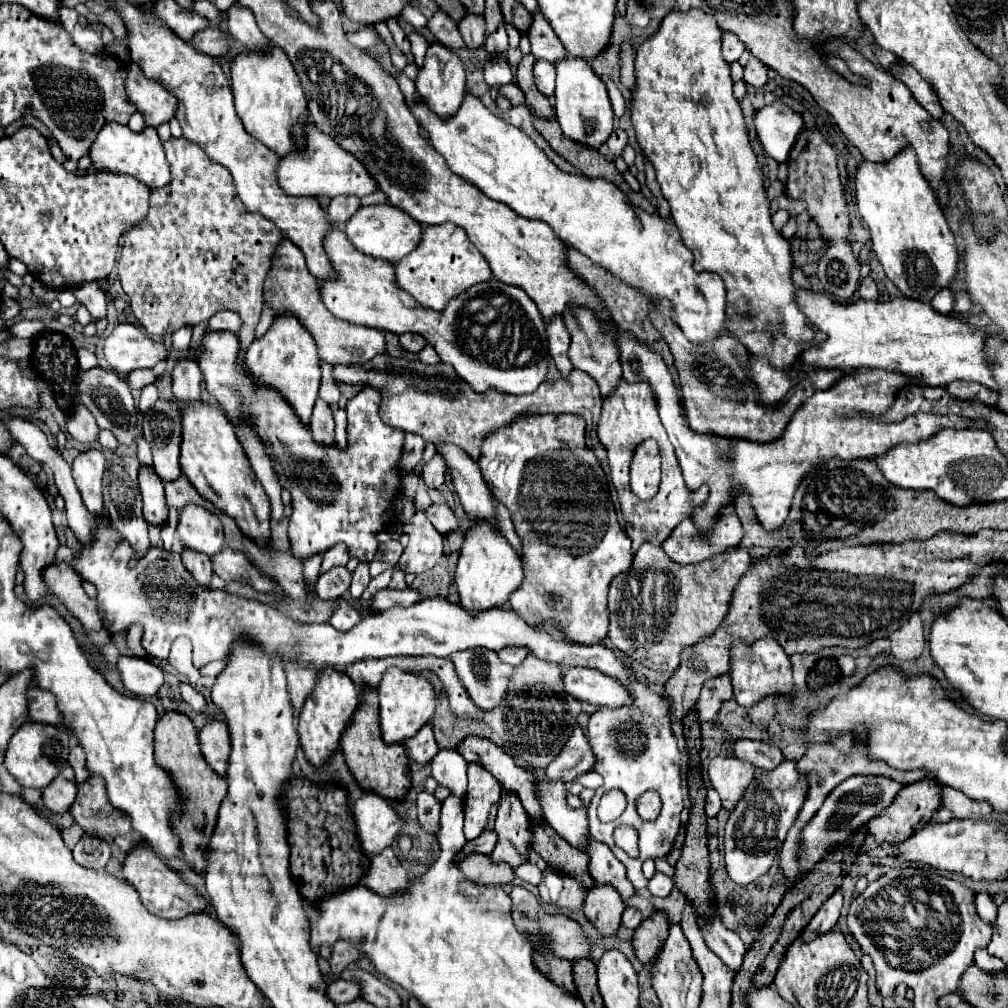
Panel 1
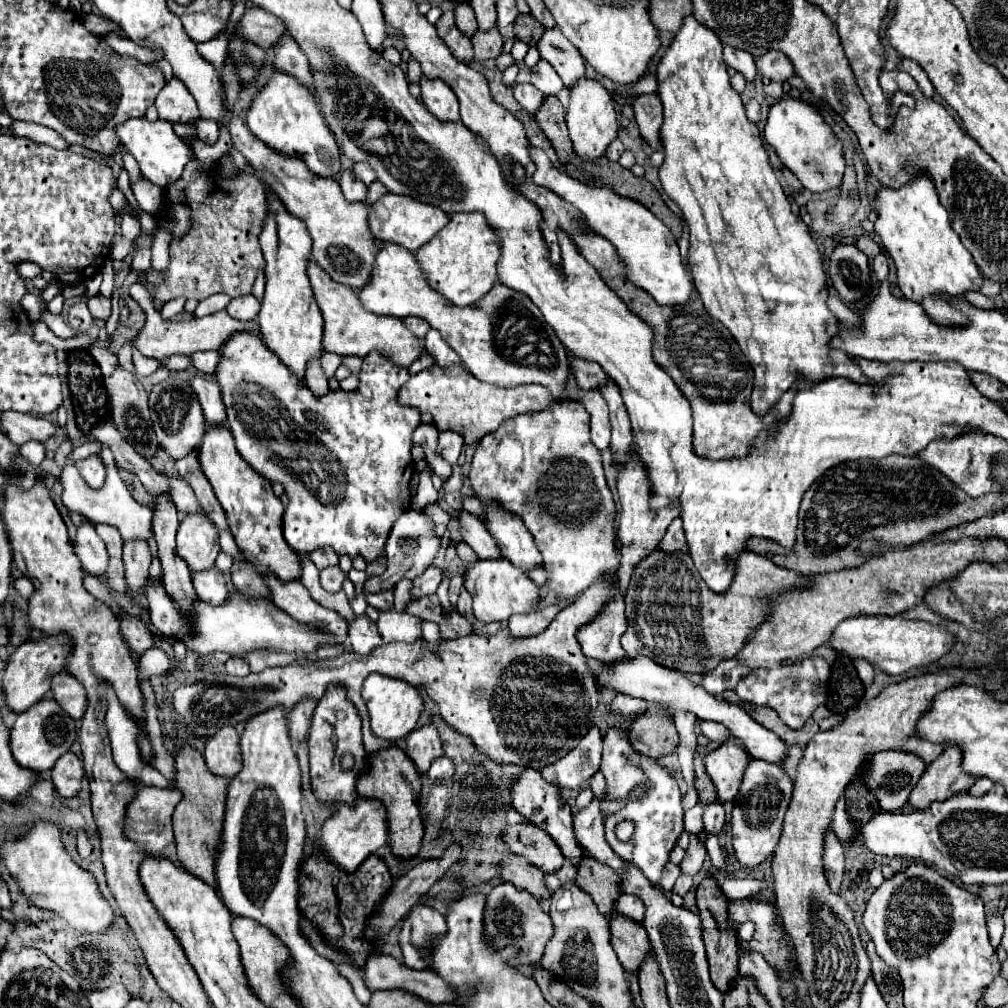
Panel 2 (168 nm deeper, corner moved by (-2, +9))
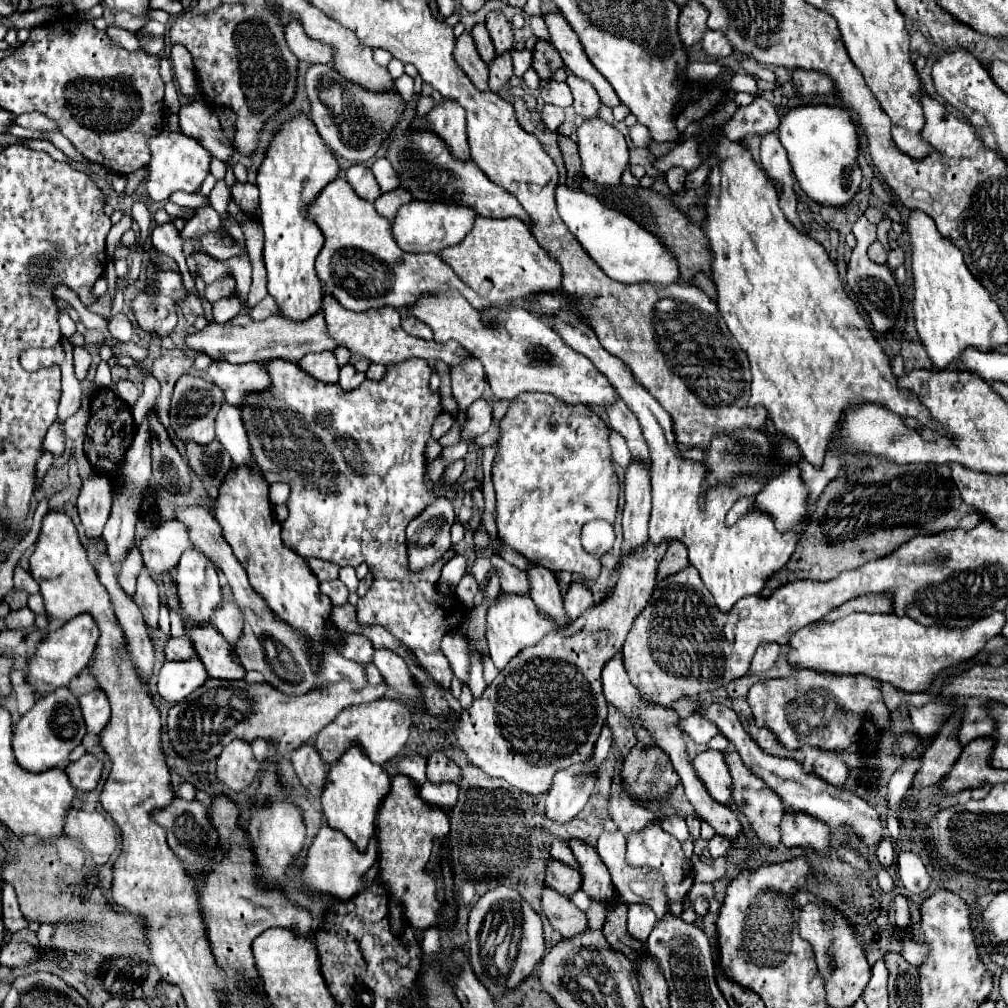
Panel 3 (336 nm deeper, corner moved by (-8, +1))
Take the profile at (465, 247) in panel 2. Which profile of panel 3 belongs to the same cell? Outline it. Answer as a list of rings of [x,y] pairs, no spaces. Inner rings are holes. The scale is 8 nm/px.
[[[477,217],[469,237],[465,237],[457,245],[443,249],[439,255],[451,265],[451,269],[467,287],[495,303],[519,301],[529,293],[537,293],[541,289],[555,291],[561,287],[563,281],[563,271],[559,263],[549,257],[549,253],[531,235],[529,227],[517,217]]]

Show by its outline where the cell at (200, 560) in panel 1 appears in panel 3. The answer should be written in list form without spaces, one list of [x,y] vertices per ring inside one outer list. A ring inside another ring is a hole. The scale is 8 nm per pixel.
[[[223,603],[211,623],[231,645],[235,645],[241,639],[241,629],[243,629],[243,613],[237,609],[235,603]]]

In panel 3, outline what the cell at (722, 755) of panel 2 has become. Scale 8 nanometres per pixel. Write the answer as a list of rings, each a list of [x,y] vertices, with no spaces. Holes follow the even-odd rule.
[[[705,749],[691,757],[691,765],[705,789],[717,803],[727,803],[731,797],[731,775],[721,751]]]

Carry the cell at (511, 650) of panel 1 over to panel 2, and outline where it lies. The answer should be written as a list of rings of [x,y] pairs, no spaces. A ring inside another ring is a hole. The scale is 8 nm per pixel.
[[[547,607],[547,609],[539,609],[535,613],[511,615],[507,619],[507,629],[511,635],[533,637],[535,633],[543,633],[543,629],[547,629],[547,625],[555,619],[557,613],[559,613],[557,607]]]

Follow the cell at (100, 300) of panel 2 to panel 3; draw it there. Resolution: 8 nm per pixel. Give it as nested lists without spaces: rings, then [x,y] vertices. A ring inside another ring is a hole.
[[[119,313],[119,315],[109,319],[109,331],[121,343],[129,343],[131,341],[131,331],[133,331],[131,329],[131,321],[123,313]]]

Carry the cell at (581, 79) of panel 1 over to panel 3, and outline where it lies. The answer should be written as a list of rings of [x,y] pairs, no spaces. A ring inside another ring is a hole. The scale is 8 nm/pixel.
[[[599,117],[585,121],[577,129],[577,145],[579,145],[579,155],[583,161],[583,173],[589,181],[603,187],[613,187],[621,183],[621,175],[629,165],[629,151],[627,151],[627,143],[623,135],[615,127],[607,125]]]

